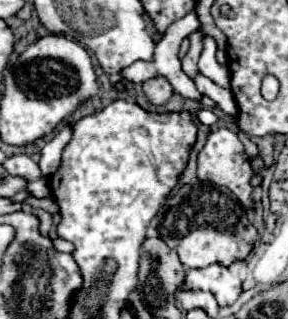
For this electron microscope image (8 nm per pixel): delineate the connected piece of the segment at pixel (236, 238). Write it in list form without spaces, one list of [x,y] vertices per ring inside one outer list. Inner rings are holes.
[[[202,181],[198,185],[182,185],[172,191],[158,213],[158,231],[164,243],[178,253],[180,261],[188,269],[204,269],[212,263],[230,267],[236,261],[244,261],[258,237],[258,231],[248,219],[238,197],[228,187]]]

